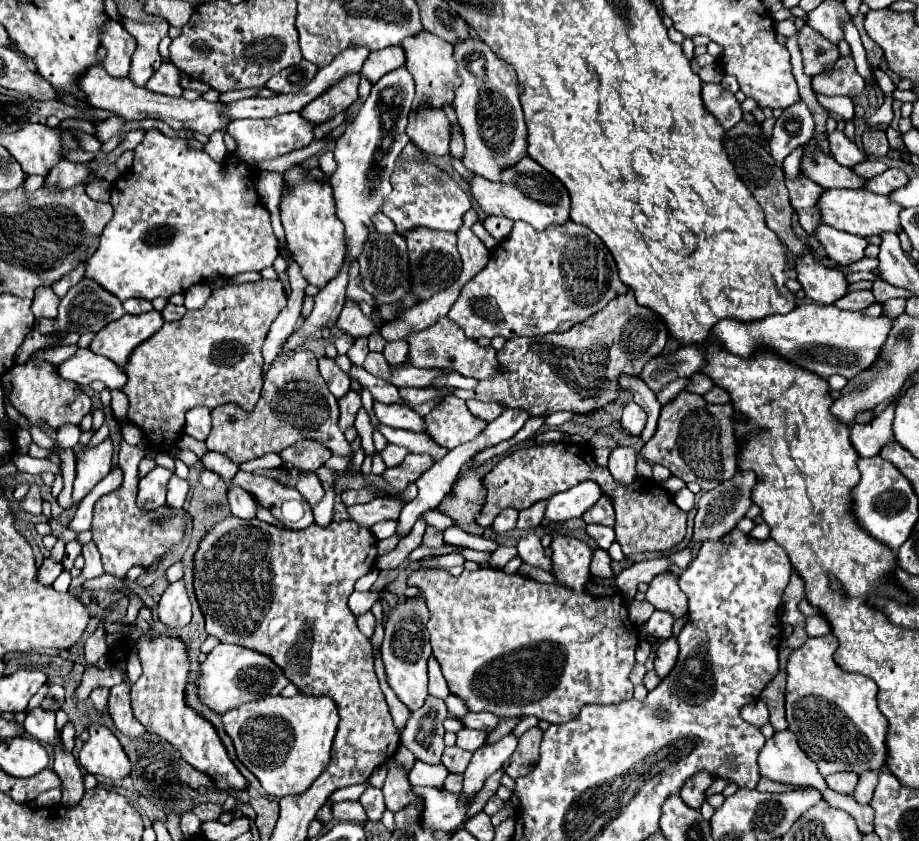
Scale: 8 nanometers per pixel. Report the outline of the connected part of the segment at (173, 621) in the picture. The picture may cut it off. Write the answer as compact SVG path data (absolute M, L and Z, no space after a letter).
M184 580L172 582L158 602L158 616L166 626L186 626L192 618L192 606Z

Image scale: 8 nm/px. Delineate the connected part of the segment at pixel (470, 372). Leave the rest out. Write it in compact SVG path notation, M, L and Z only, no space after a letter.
M446 316L440 318L428 330L418 332L418 334L410 334L406 340L410 344L408 354L410 354L412 366L418 366L418 368L452 368L452 370L460 372L462 376L470 376L470 378L478 378L478 380L488 380L490 376L496 376L502 372L500 362L496 360L496 350L492 346L482 348L476 344L476 340L466 338L464 330Z

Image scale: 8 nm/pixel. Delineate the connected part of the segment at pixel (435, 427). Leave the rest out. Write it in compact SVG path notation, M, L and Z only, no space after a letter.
M456 396L442 398L422 420L426 424L426 434L436 444L450 450L474 440L488 426L486 420L472 416L466 402Z

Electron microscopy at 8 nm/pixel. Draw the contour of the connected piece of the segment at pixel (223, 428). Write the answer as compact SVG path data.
M300 350L290 356L278 356L274 360L274 364L270 366L270 370L266 374L262 396L260 396L254 412L244 412L238 404L230 404L230 402L214 408L212 410L212 430L210 430L210 436L206 438L206 446L208 446L208 450L226 454L236 464L242 464L242 462L266 456L270 452L282 452L284 448L290 448L292 444L296 444L300 440L318 440L318 442L326 444L326 448L332 452L332 456L348 458L348 466L352 466L352 460L354 460L352 446L348 444L348 440L344 438L344 434L338 428L338 400L332 396L326 382L322 380L322 376L318 372L316 356L308 350Z

